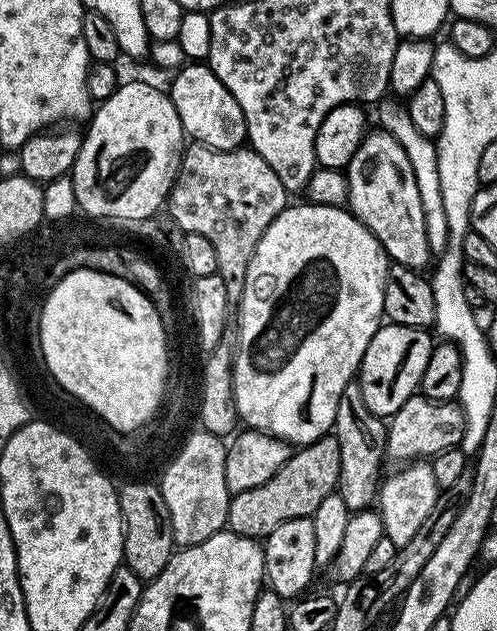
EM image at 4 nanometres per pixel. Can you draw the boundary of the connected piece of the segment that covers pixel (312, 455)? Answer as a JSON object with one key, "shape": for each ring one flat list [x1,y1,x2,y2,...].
{"shape":[[332,435,315,439,315,443,293,451,283,467,267,479,267,483,259,483,259,487,251,487,251,491,239,491,230,496,225,520,228,532,264,539,275,531,275,527,287,523,287,519,312,517,319,503,336,490,338,479,339,439]]}

